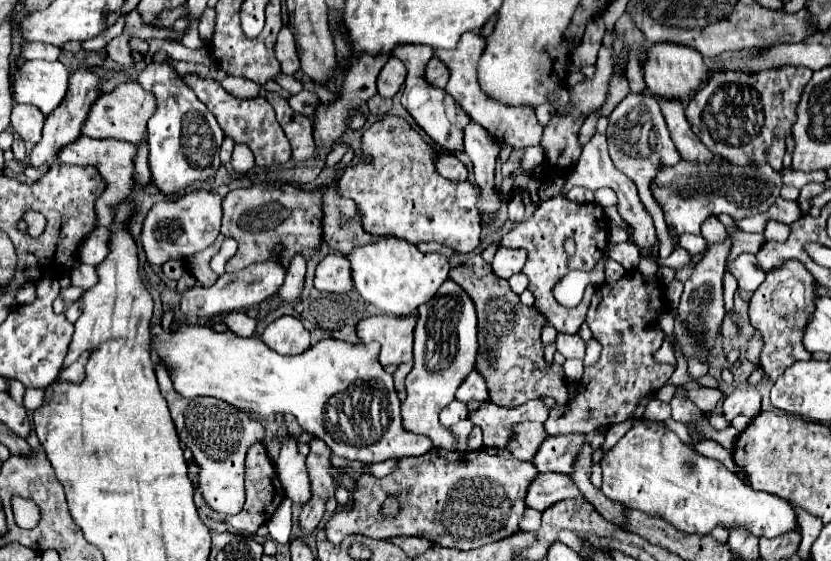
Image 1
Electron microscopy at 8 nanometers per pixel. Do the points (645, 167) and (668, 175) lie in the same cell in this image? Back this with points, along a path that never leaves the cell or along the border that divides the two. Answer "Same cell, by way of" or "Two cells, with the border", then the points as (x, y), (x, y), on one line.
Two cells, with the border (675, 239), (669, 236), (663, 210), (661, 210), (659, 202), (653, 198), (650, 185), (661, 166), (676, 166), (682, 159)

